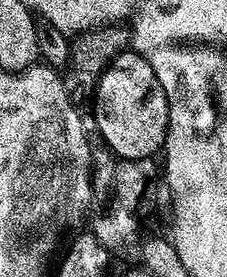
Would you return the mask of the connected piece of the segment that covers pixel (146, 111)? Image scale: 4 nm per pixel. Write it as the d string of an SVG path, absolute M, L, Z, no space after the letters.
M126 52L118 56L111 65L105 67L101 79L97 81L95 99L97 98L97 129L96 133L116 154L122 158L153 158L165 145L165 133L169 127L169 105L163 92L163 84L159 84L159 76L143 60L139 52Z

